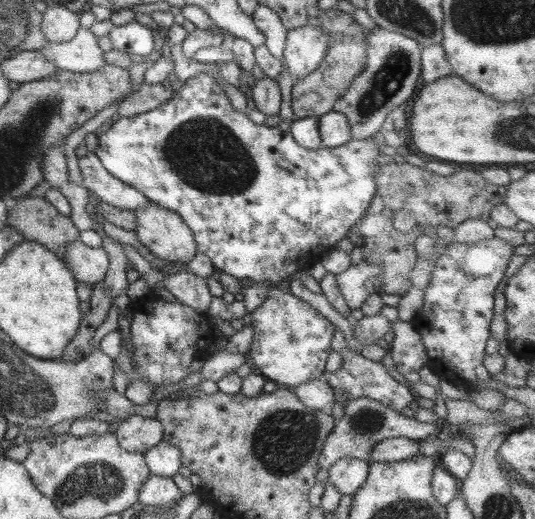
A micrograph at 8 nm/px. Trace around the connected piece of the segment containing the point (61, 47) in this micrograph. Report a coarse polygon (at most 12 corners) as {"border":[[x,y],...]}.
{"border":[[91,30],[38,49],[58,69],[91,73],[107,64]]}

